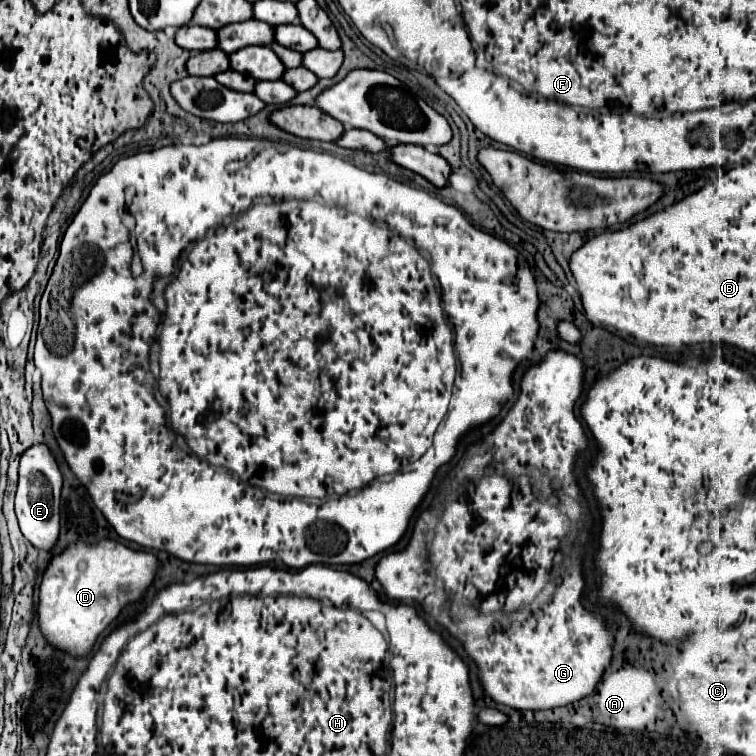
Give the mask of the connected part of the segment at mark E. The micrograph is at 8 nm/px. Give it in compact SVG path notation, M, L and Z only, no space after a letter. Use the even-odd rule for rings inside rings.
M34 444L22 454L20 460L20 480L16 492L16 516L20 522L20 530L24 538L38 548L40 552L50 552L60 534L60 490L62 490L62 474L48 446Z

